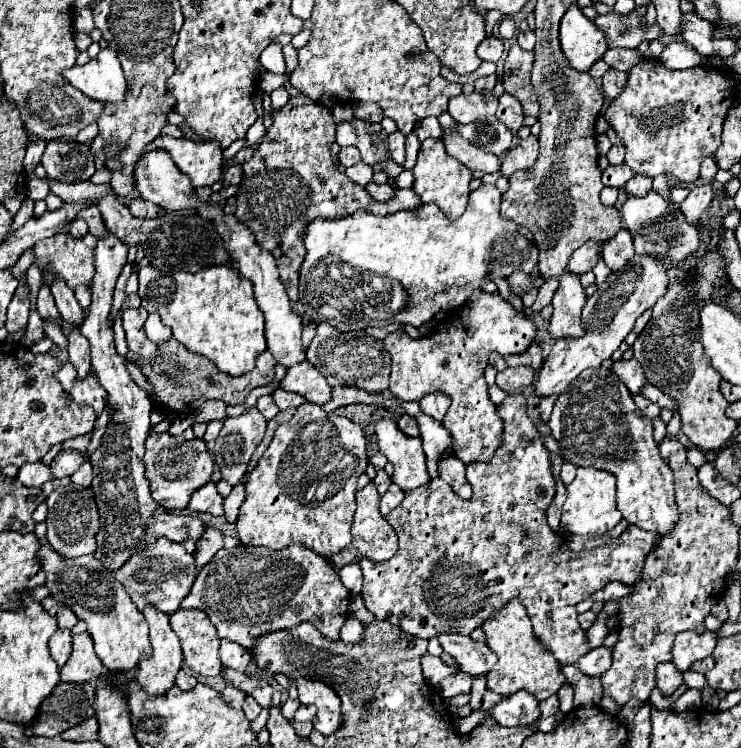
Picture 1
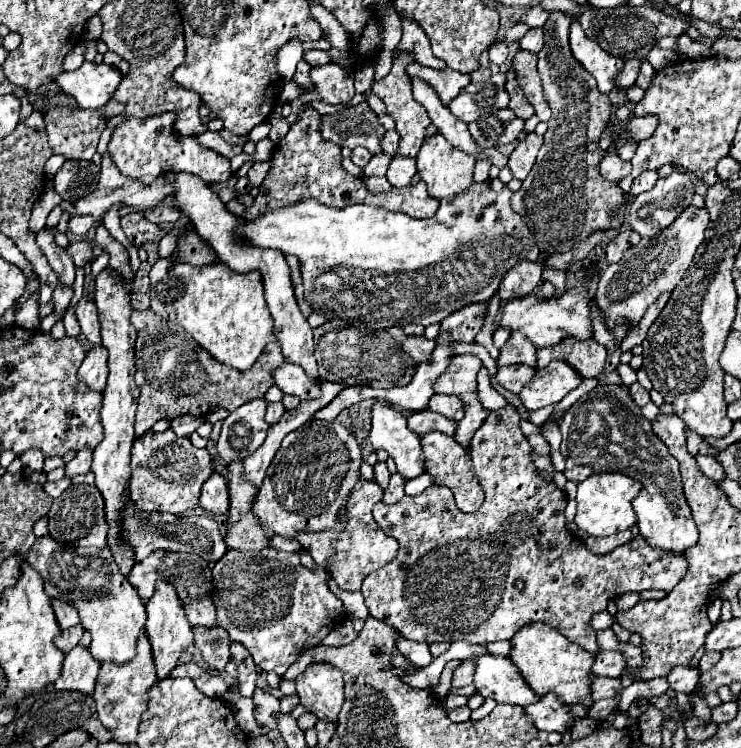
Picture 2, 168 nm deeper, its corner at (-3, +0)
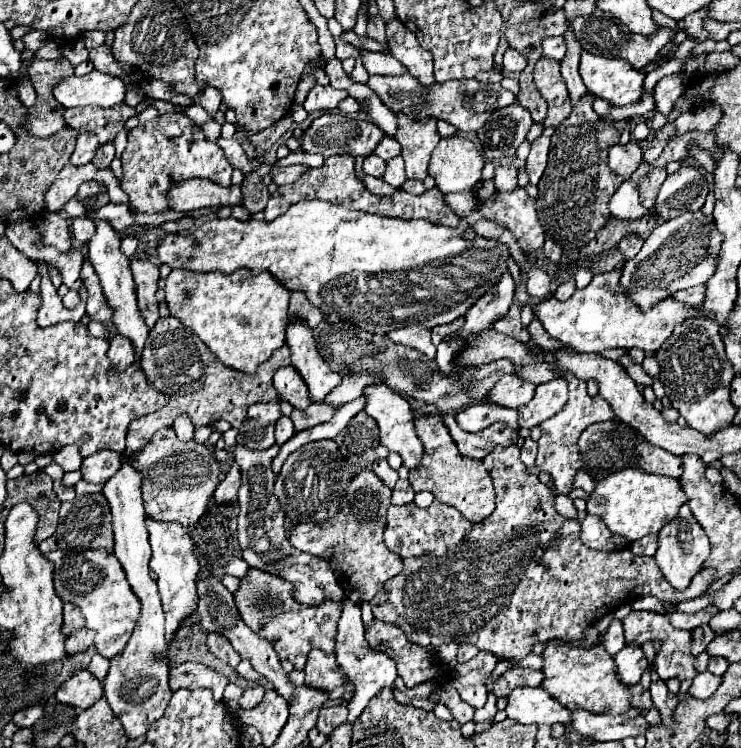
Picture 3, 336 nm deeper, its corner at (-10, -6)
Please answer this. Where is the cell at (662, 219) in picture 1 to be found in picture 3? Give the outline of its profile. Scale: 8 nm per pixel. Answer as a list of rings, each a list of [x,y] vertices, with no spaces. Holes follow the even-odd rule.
[[[682,164],[678,172],[670,174],[662,184],[656,204],[652,208],[658,222],[676,218],[682,210],[700,210],[708,196],[706,174],[690,164]]]

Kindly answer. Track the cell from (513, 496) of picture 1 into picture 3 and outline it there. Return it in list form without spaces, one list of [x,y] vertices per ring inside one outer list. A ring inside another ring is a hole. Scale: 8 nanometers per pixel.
[[[512,444],[512,446],[496,446],[484,460],[484,466],[486,470],[490,472],[492,480],[494,480],[494,488],[496,488],[496,508],[494,512],[478,522],[478,524],[472,524],[472,522],[466,522],[466,518],[462,518],[462,514],[454,508],[454,506],[446,506],[438,500],[434,500],[428,508],[418,508],[414,502],[410,504],[402,504],[402,506],[390,506],[388,512],[386,512],[386,528],[384,528],[384,542],[386,546],[396,552],[402,560],[404,560],[404,570],[390,578],[382,590],[370,600],[370,606],[372,606],[372,612],[374,612],[374,618],[382,620],[382,622],[388,622],[388,624],[396,624],[404,634],[406,638],[412,642],[412,644],[418,644],[418,646],[426,646],[426,648],[438,648],[440,644],[450,644],[450,642],[458,642],[458,644],[472,644],[480,650],[486,650],[486,652],[492,652],[496,654],[498,658],[524,658],[526,654],[530,654],[532,646],[538,644],[538,642],[546,642],[550,638],[562,638],[562,640],[582,640],[584,638],[584,632],[594,626],[604,614],[612,612],[616,606],[622,606],[622,604],[628,604],[628,602],[634,602],[636,598],[640,596],[654,596],[654,598],[660,598],[662,602],[684,602],[684,600],[692,600],[696,596],[702,596],[702,592],[708,588],[708,584],[712,582],[714,578],[714,570],[706,570],[702,568],[694,580],[690,582],[690,586],[686,590],[676,590],[674,586],[670,586],[670,582],[666,582],[664,574],[658,570],[658,564],[654,562],[652,556],[634,556],[630,550],[616,550],[616,552],[598,552],[598,550],[592,550],[588,546],[582,544],[580,540],[580,524],[576,520],[568,520],[564,516],[560,516],[554,508],[554,492],[538,480],[538,476],[532,476],[526,466],[522,464],[520,460],[520,446],[518,444]]]

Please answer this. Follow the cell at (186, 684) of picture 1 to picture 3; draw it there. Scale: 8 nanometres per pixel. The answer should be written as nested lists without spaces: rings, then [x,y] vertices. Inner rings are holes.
[[[186,662],[186,664],[170,668],[170,690],[210,688],[214,692],[216,701],[222,701],[226,686],[227,678],[216,670],[206,668],[204,664]]]

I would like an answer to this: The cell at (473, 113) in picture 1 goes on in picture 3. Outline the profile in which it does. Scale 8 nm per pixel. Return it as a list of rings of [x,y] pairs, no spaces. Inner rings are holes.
[[[410,74],[404,76],[370,76],[368,86],[382,98],[382,102],[394,112],[394,110],[414,110],[418,118],[426,118],[426,114],[446,120],[454,124],[460,132],[472,132],[478,130],[494,110],[506,108],[512,102],[516,102],[516,96],[508,90],[504,90],[500,84],[482,84],[478,80],[450,80],[444,84],[434,84],[430,90],[422,90],[418,82]]]

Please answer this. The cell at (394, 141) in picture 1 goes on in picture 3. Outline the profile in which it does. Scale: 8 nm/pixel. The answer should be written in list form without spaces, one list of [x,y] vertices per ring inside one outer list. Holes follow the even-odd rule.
[[[384,136],[382,142],[376,146],[376,156],[380,156],[382,160],[390,160],[390,158],[394,158],[400,152],[402,152],[400,144],[392,136]]]

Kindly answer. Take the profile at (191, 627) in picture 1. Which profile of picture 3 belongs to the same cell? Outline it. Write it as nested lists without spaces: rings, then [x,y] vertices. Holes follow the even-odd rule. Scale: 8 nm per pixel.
[[[208,634],[208,648],[210,648],[210,652],[216,656],[216,658],[220,658],[222,662],[226,662],[230,668],[236,668],[238,664],[240,664],[240,658],[238,658],[238,654],[234,652],[234,648],[230,646],[230,642],[226,640],[226,638],[222,638],[220,634]]]

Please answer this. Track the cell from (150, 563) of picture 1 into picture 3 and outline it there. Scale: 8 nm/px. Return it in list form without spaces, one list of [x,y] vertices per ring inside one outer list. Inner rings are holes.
[[[200,570],[198,578],[196,578],[196,590],[198,590],[198,616],[200,616],[200,622],[202,626],[208,630],[208,632],[216,632],[216,634],[222,634],[230,640],[230,644],[234,646],[234,650],[240,654],[242,660],[250,660],[250,664],[254,666],[254,670],[258,674],[262,674],[268,682],[272,682],[274,690],[284,696],[286,700],[292,698],[294,694],[294,686],[292,682],[288,680],[288,676],[284,674],[282,666],[280,666],[280,660],[278,656],[274,654],[274,648],[270,648],[270,642],[264,642],[262,638],[258,638],[240,618],[236,606],[234,606],[234,598],[232,594],[228,592],[228,588],[210,572],[210,570]]]

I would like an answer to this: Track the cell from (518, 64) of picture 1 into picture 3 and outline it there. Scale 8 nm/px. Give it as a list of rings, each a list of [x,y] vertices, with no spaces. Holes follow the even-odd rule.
[[[540,58],[534,66],[534,86],[548,102],[548,114],[544,126],[558,126],[570,114],[570,96],[560,76],[560,64],[556,60]]]

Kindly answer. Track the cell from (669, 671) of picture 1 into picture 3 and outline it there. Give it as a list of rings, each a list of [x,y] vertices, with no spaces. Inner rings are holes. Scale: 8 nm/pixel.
[[[706,670],[706,672],[700,672],[700,674],[692,680],[692,686],[690,686],[688,694],[694,696],[694,698],[708,698],[710,694],[714,694],[714,690],[718,688],[718,682],[720,682],[720,680],[722,680],[720,676],[710,674],[708,670]]]

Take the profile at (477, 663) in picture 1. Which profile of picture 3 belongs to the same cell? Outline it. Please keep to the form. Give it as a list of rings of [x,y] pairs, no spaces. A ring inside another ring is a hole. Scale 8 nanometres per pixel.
[[[540,686],[530,688],[514,688],[506,696],[508,704],[504,708],[510,720],[520,724],[554,724],[560,722],[566,728],[570,726],[570,710],[560,702],[554,702],[550,694],[546,694]]]

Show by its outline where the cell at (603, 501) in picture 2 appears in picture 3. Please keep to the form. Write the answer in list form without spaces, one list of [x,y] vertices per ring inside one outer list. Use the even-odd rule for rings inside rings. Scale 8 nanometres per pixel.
[[[630,468],[608,474],[602,480],[596,480],[596,488],[586,502],[588,502],[586,508],[588,514],[602,518],[614,536],[634,542],[646,534],[656,534],[664,522],[668,522],[678,514],[680,504],[688,502],[688,498],[676,478],[654,476]]]

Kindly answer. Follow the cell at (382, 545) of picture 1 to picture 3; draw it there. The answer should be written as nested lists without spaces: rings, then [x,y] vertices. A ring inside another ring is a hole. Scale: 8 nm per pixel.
[[[360,472],[350,482],[346,506],[342,506],[342,510],[330,518],[330,522],[322,522],[322,526],[296,524],[288,534],[288,540],[296,546],[296,550],[324,558],[330,564],[330,570],[336,574],[346,596],[358,604],[374,598],[388,578],[402,572],[402,558],[388,550],[382,540],[388,506],[376,506],[376,502],[390,502],[390,488],[376,478],[374,472]]]

